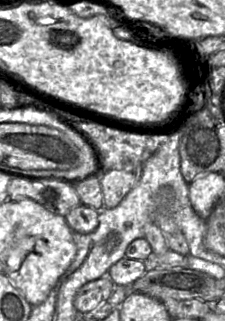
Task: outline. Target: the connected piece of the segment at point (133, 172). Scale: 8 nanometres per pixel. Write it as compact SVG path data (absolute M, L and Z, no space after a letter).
M142 165L125 166L119 170L109 170L101 178L104 208L112 209L124 199L139 182Z

